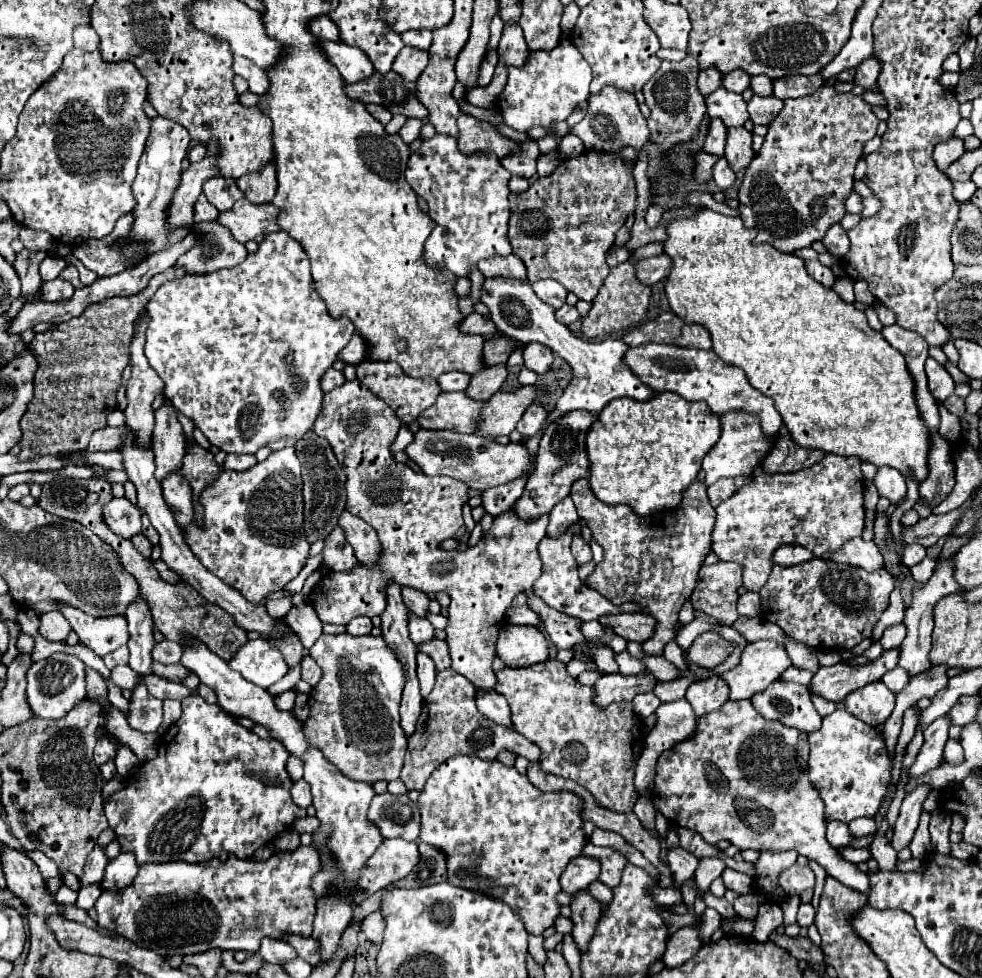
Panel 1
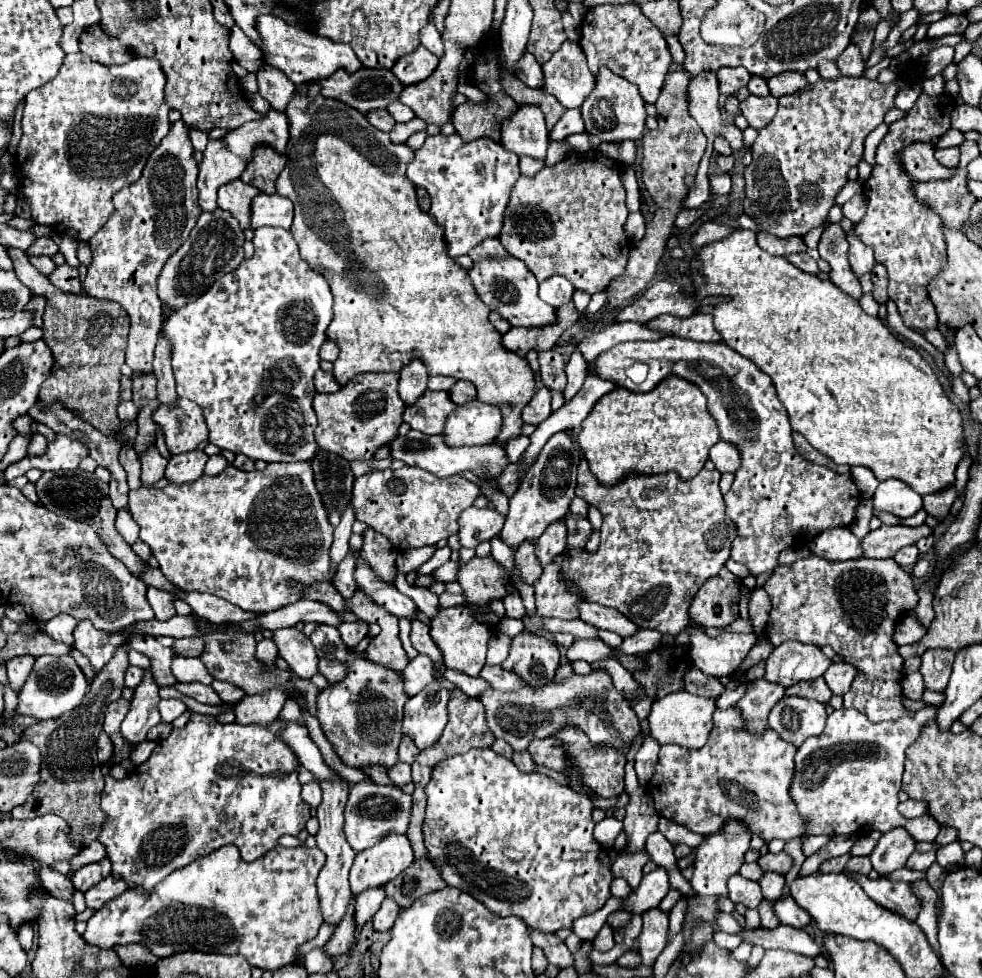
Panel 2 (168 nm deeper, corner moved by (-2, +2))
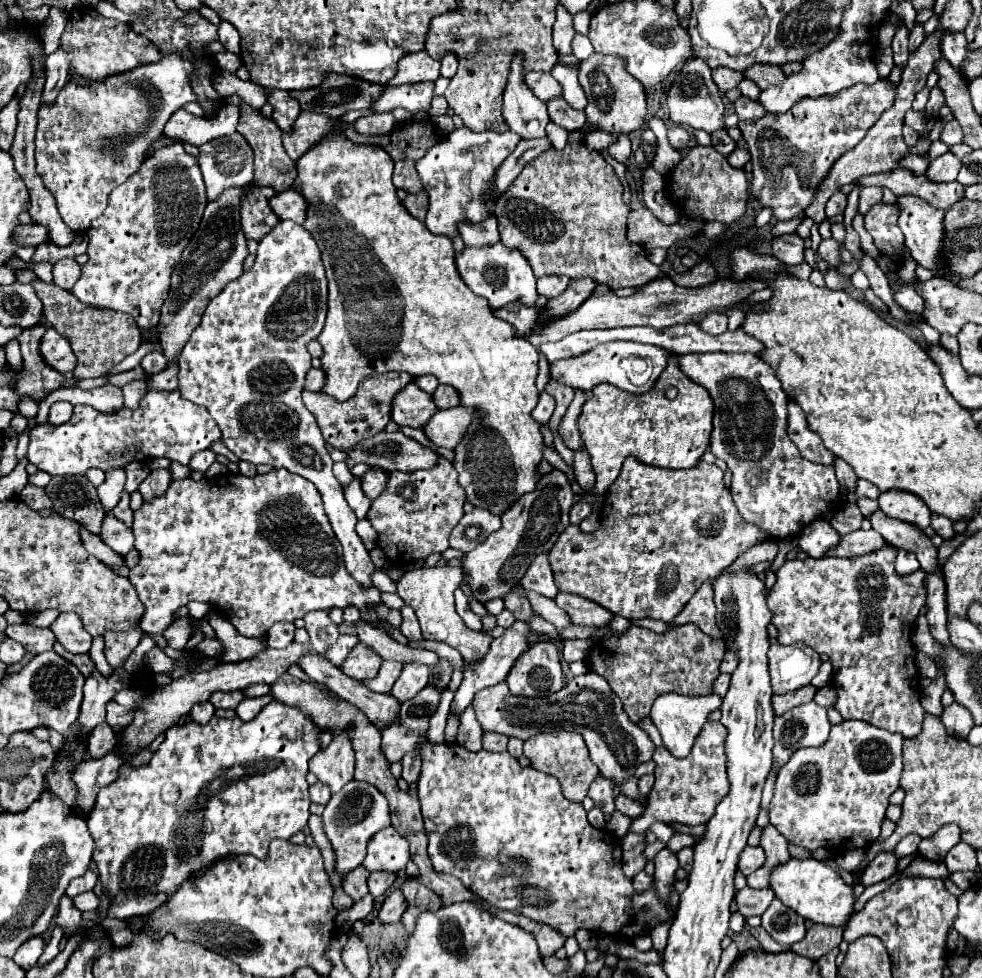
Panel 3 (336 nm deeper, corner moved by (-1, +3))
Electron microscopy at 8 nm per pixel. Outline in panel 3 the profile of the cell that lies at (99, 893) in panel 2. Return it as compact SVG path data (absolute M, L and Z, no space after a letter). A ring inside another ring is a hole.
M90 890L90 892L84 892L84 894L76 896L76 898L74 898L74 904L76 904L76 908L80 908L80 912L90 912L90 910L96 910L96 908L98 908L100 900L98 900L98 896Z

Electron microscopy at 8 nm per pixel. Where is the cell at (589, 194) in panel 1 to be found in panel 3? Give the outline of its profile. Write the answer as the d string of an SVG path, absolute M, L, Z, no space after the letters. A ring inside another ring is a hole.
M580 142L562 150L550 148L528 162L494 204L500 240L520 250L538 278L548 274L592 278L610 290L644 286L660 274L646 258L646 250L626 238L628 212L614 168L600 152L588 152Z

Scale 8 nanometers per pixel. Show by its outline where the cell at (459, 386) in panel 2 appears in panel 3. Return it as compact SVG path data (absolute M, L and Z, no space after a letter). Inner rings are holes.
M440 384L434 392L434 400L436 400L438 408L454 408L454 406L460 404L460 394L458 394L456 388Z

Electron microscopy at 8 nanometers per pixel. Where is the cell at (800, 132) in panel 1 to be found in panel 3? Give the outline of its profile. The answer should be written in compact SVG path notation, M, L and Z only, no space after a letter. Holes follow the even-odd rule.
M878 80L872 86L856 84L852 88L840 90L838 94L824 94L820 98L802 98L798 100L788 112L784 114L766 114L760 120L740 120L738 128L742 130L744 140L748 142L748 152L752 160L752 182L750 182L750 194L758 200L762 208L770 208L772 216L776 220L792 220L792 218L804 218L804 210L812 204L822 180L828 176L832 164L848 152L848 148L854 148L860 142L860 136L868 132L868 128L886 112L892 108L896 98L896 86L890 84L890 80Z

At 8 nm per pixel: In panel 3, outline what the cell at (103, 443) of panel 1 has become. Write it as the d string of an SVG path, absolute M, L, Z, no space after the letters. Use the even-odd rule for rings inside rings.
M150 352L150 354L146 354L142 358L140 366L144 368L144 372L148 376L154 376L154 374L158 374L158 372L162 372L166 368L166 360L164 360L164 356L160 356L160 352Z

